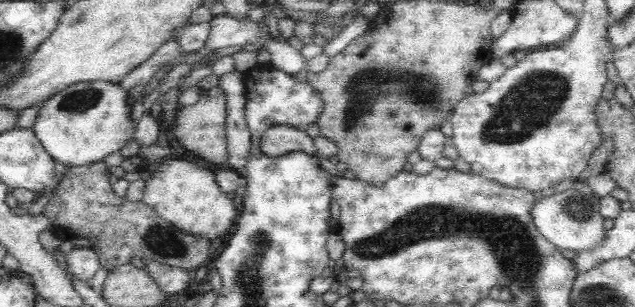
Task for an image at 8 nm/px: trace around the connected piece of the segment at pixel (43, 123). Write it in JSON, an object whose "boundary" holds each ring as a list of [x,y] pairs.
{"boundary":[[[76,82],[66,86],[64,90],[53,94],[50,100],[43,102],[34,122],[35,135],[48,155],[64,167],[87,166],[104,161],[107,156],[120,152],[135,137],[137,121],[132,118],[132,106],[128,104],[128,97],[128,91],[118,82]]]}

